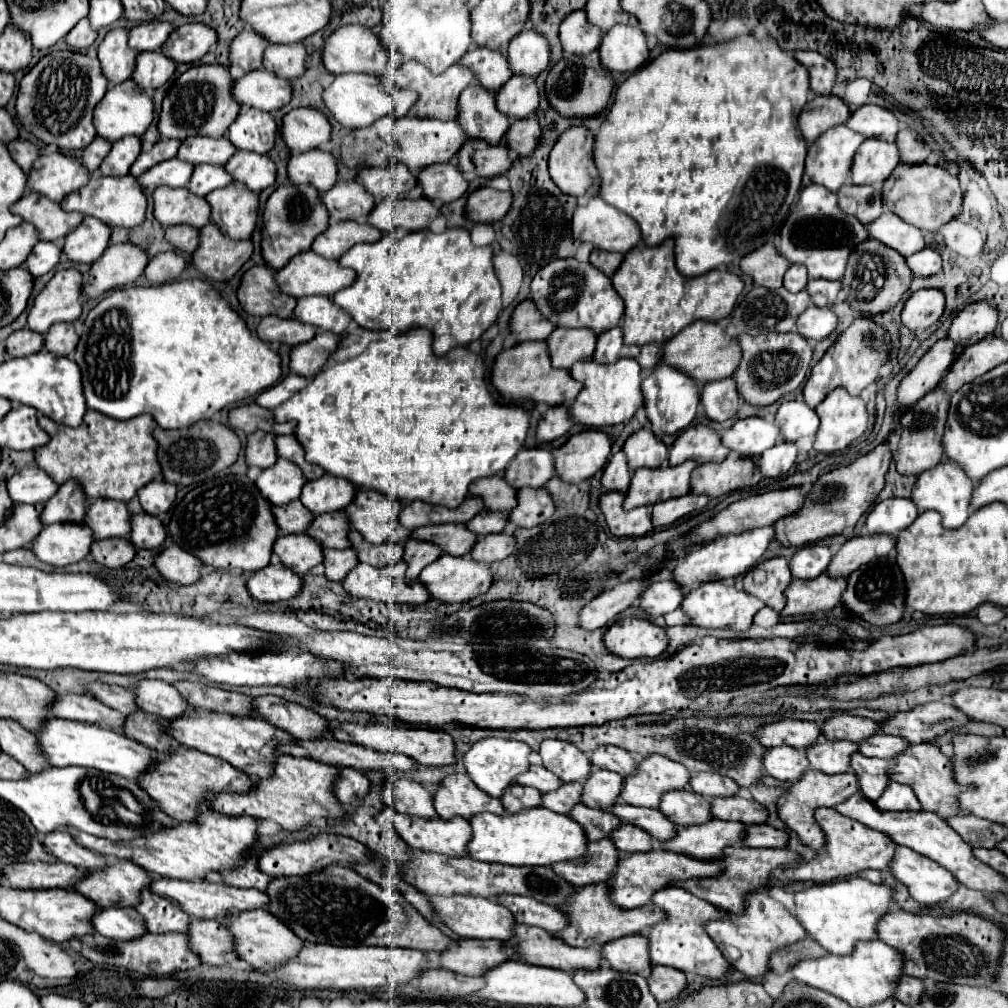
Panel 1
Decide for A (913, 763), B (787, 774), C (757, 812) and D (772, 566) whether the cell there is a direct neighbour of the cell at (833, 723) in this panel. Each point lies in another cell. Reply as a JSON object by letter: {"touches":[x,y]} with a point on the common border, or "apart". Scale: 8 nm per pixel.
{"A":"apart","B":"apart","C":"apart","D":"apart"}

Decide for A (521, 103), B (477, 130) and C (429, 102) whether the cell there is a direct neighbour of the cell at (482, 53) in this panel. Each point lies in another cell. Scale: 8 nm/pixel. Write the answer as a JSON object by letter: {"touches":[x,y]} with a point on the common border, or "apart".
{"A":{"touches":[505,83]},"B":{"touches":[486,86]},"C":{"touches":[472,69]}}

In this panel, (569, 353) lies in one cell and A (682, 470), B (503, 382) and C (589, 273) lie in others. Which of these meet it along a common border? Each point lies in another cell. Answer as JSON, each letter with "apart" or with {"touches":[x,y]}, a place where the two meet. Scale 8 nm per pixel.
{"A":"apart","B":{"touches":[550,358]},"C":{"touches":[578,327]}}

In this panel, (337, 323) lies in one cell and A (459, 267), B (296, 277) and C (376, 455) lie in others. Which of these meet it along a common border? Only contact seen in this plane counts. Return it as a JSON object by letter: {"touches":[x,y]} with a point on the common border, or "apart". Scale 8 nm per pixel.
{"A":{"touches":[342,308]},"B":{"touches":[315,294]},"C":{"touches":[347,327]}}

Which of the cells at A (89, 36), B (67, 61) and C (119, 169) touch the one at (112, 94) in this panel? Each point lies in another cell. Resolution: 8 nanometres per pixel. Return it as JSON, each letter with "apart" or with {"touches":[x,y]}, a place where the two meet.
{"A":"apart","B":{"touches":[95,107]},"C":{"touches":[125,137]}}

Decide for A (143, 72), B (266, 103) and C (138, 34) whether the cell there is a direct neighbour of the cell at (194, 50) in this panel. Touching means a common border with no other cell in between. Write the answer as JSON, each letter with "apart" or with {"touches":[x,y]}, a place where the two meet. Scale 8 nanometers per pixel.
{"A":{"touches":[168,56]},"B":"apart","C":{"touches":[167,39]}}

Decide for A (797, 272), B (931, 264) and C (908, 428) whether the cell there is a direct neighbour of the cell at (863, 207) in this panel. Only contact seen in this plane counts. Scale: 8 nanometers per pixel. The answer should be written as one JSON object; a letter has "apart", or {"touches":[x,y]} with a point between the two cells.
{"A":"apart","B":"apart","C":"apart"}

